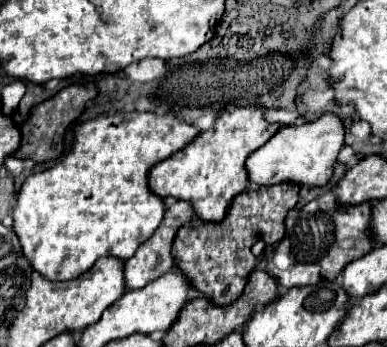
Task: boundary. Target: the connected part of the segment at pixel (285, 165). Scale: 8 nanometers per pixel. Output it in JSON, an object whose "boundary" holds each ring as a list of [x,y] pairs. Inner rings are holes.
{"boundary":[[[324,113],[302,125],[282,127],[264,147],[246,159],[248,177],[256,185],[276,185],[294,181],[300,185],[326,185],[332,177],[340,149],[344,147],[344,123],[334,113]]]}

